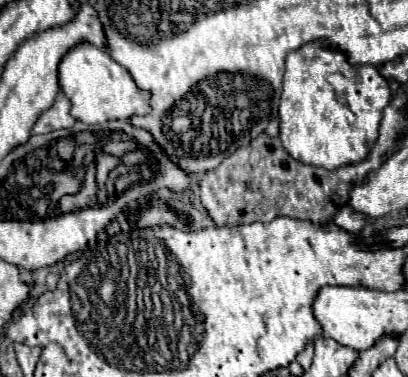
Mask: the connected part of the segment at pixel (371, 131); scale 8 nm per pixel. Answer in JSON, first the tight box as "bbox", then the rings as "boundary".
{"bbox":[280,42,390,170],"boundary":[[[310,42],[300,50],[294,50],[286,56],[286,74],[284,74],[284,92],[280,100],[280,140],[286,152],[304,164],[322,166],[326,170],[336,170],[340,166],[362,162],[376,138],[378,126],[382,120],[382,110],[390,102],[388,82],[380,76],[374,66],[352,66],[346,56],[336,50],[324,48],[322,42]]]}

